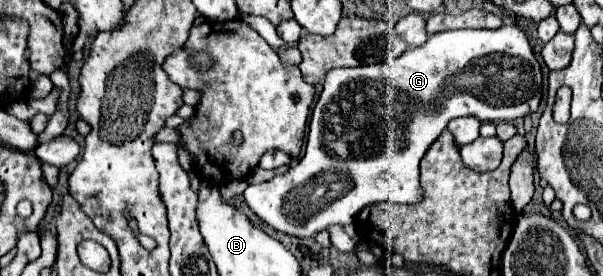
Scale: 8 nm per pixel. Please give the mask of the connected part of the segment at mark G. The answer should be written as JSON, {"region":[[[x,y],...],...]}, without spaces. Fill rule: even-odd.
{"region":[[[501,26],[497,30],[447,30],[439,32],[435,36],[429,36],[427,42],[419,48],[407,48],[407,52],[395,60],[385,60],[373,66],[357,66],[357,68],[335,68],[327,72],[325,82],[323,82],[323,92],[313,108],[313,116],[309,122],[309,136],[307,136],[307,146],[305,146],[305,156],[299,160],[297,166],[289,168],[287,174],[275,176],[263,184],[251,184],[243,192],[245,204],[257,214],[267,226],[271,226],[277,232],[295,236],[295,238],[313,238],[321,230],[325,230],[331,224],[353,224],[355,216],[359,214],[361,208],[369,204],[379,204],[379,202],[391,202],[391,204],[413,204],[421,200],[421,186],[419,186],[419,160],[427,152],[433,140],[445,130],[447,122],[453,118],[461,116],[475,116],[481,122],[513,122],[517,118],[531,116],[539,104],[541,104],[541,90],[543,90],[543,74],[541,66],[531,50],[531,44],[525,36],[523,30],[517,26]]]}

